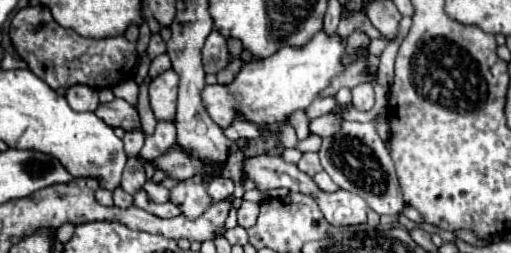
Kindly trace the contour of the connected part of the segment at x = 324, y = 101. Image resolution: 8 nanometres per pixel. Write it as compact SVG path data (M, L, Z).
M318 96L318 98L306 108L306 114L308 114L310 120L314 120L314 118L320 118L320 116L328 114L334 106L336 106L336 98L334 98L334 96Z

